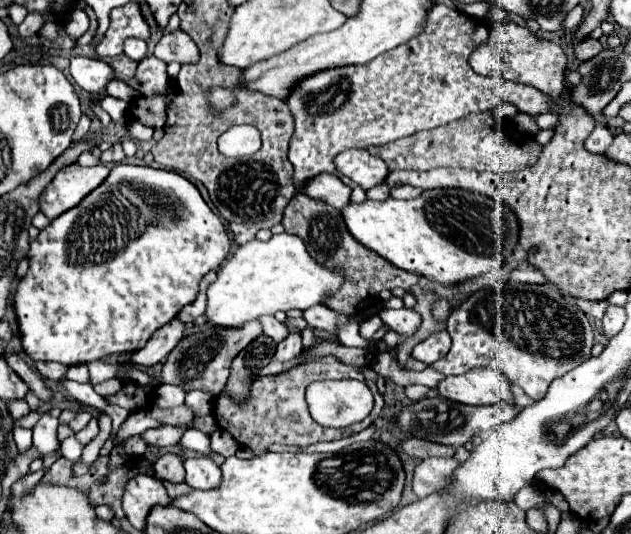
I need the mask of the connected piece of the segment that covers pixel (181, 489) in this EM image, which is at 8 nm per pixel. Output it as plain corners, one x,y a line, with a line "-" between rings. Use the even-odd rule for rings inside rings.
161,480
163,482
163,486
167,488
167,494
169,494
169,498
175,498
175,496
181,496
181,494
187,494
187,492
191,492
191,488
183,482
183,484
169,484
169,480

